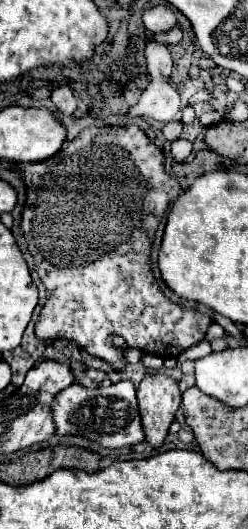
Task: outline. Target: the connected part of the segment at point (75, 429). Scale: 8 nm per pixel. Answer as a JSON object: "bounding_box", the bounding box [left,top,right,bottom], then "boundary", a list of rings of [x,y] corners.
{"bounding_box":[51,379,145,449],"boundary":[[[123,379],[109,387],[97,387],[97,389],[87,389],[81,383],[73,383],[55,395],[51,411],[57,435],[79,435],[99,443],[105,449],[131,447],[145,439],[137,409],[135,385],[131,379]]]}

